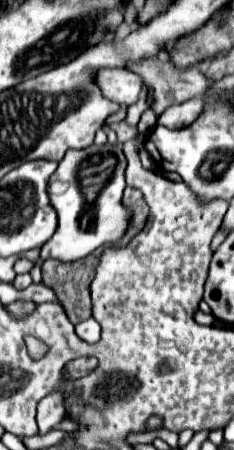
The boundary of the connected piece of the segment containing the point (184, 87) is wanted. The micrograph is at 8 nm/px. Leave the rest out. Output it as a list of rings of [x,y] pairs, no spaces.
[[[155,57],[155,61],[141,61],[139,65],[129,65],[129,69],[135,69],[135,73],[143,73],[145,83],[153,89],[151,107],[157,117],[171,105],[179,105],[193,97],[203,97],[213,83],[197,67],[189,71],[173,69],[167,57]]]

